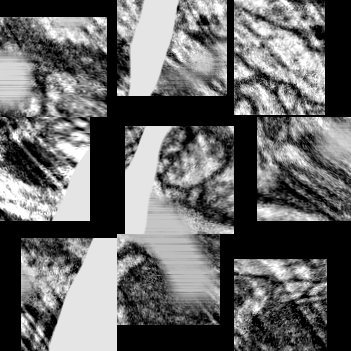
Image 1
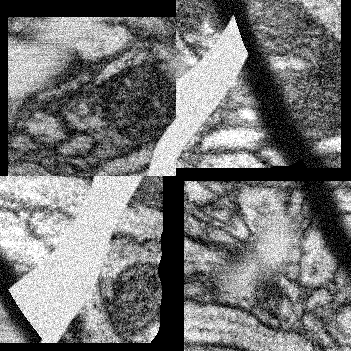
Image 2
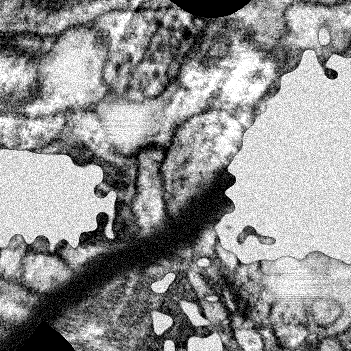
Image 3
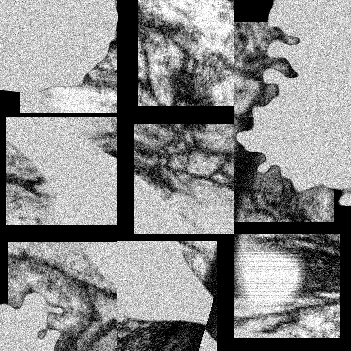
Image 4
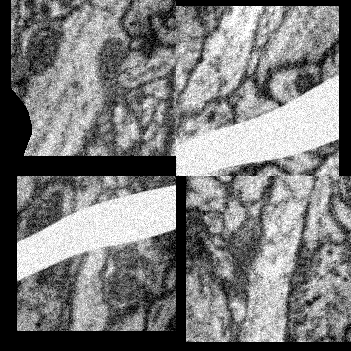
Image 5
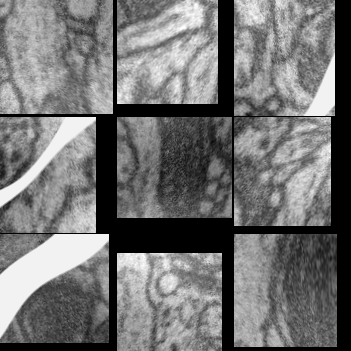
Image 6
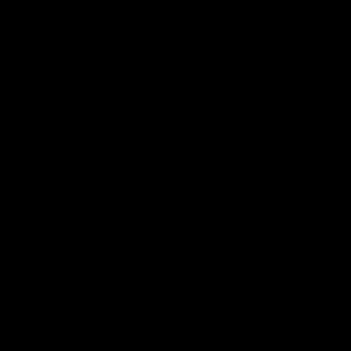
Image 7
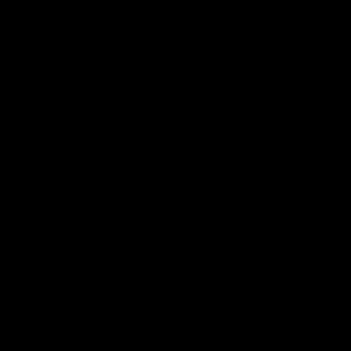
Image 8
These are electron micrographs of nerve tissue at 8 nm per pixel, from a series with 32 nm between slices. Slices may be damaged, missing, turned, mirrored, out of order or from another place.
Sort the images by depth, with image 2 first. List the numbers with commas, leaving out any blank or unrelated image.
2, 1, 5, 4, 3, 6

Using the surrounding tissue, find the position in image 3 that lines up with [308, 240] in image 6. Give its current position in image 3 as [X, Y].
[123, 302]

